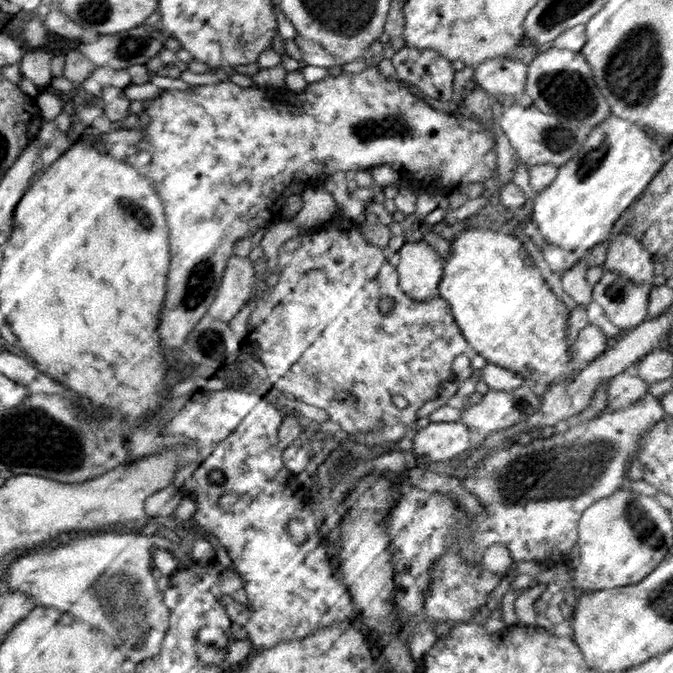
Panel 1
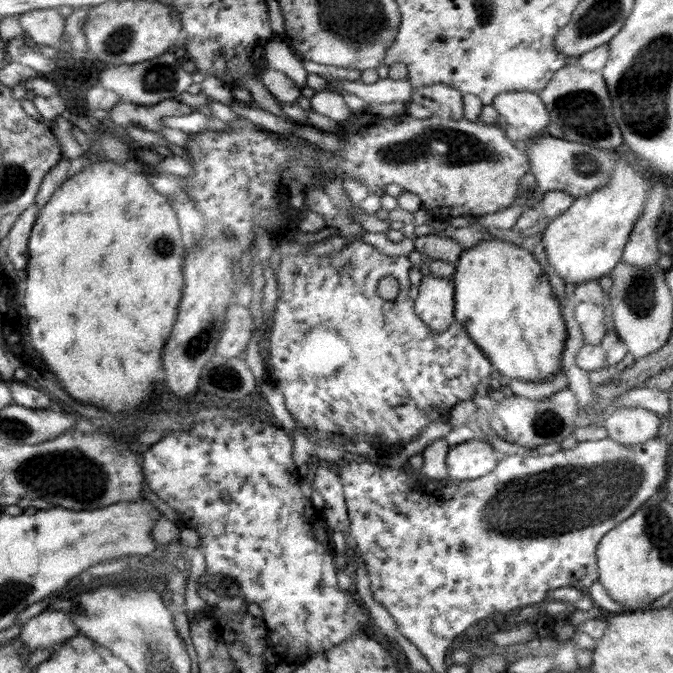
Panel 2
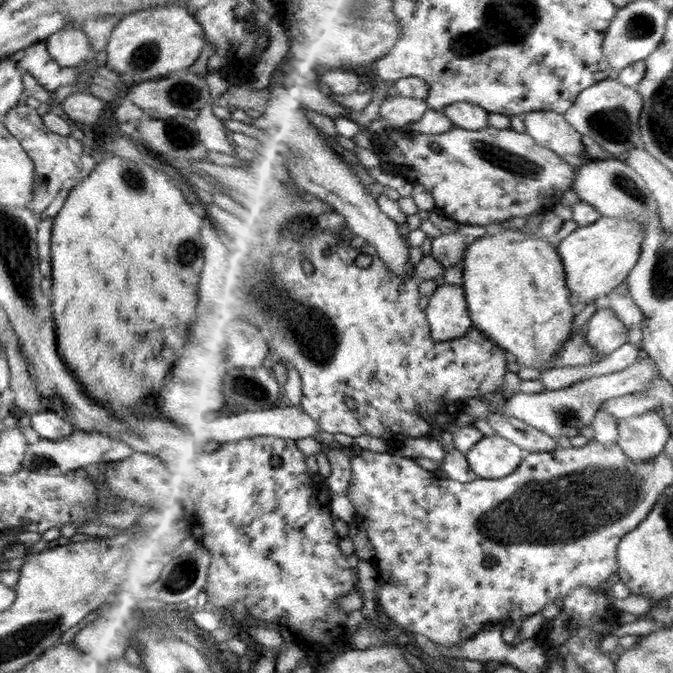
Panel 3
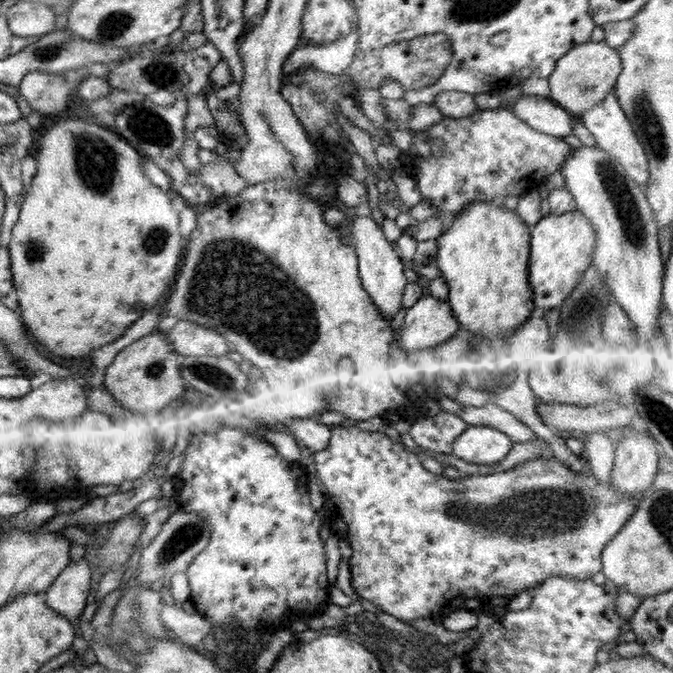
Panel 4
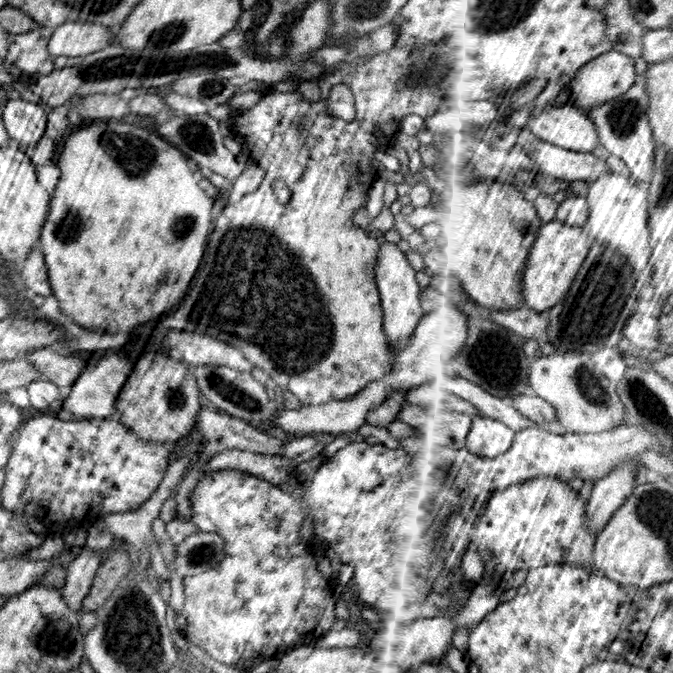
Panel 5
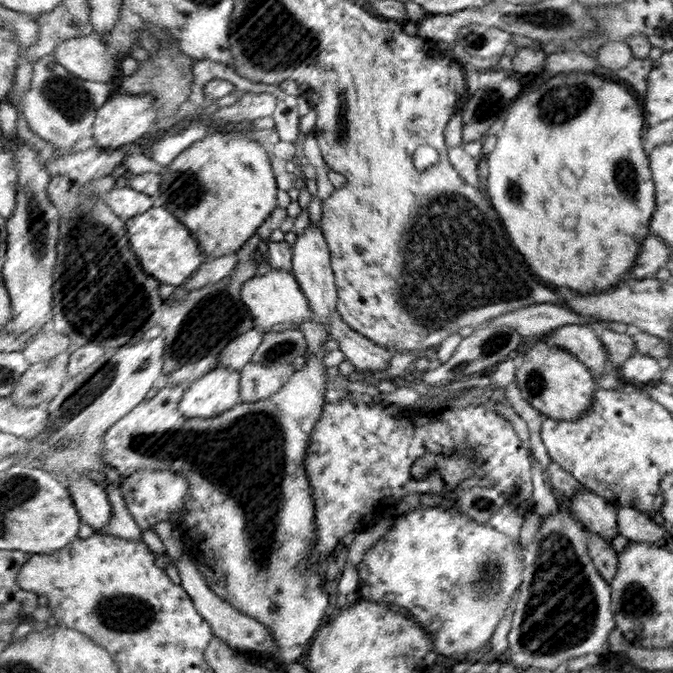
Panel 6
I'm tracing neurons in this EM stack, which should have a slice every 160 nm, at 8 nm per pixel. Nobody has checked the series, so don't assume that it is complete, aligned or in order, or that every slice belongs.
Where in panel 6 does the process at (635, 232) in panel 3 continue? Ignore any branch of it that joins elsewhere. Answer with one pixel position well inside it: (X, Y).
(167, 251)

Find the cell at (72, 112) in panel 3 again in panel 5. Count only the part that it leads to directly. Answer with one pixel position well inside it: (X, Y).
(97, 107)

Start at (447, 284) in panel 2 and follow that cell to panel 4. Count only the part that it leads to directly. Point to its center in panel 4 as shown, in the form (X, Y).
(428, 324)

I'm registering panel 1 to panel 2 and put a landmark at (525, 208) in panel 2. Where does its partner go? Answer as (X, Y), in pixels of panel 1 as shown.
(507, 183)

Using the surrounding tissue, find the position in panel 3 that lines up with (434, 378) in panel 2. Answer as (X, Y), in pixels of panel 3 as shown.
(450, 381)

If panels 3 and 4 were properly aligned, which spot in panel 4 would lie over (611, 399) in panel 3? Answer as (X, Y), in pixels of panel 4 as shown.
(606, 401)

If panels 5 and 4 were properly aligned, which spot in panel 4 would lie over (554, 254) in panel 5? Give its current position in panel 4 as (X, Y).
(543, 255)

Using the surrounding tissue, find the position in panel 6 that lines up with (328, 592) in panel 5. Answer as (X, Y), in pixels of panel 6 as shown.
(358, 559)

